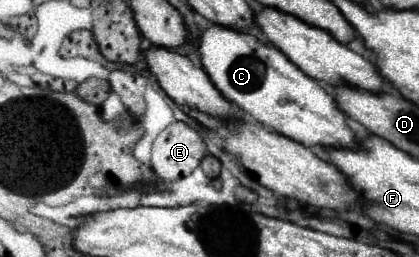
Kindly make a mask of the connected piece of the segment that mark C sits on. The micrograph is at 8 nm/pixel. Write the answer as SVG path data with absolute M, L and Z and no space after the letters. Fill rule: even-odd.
M220 24L202 30L198 42L200 60L212 84L228 102L236 104L256 122L306 146L344 148L356 144L354 132L346 126L346 116L334 108L334 98L316 80L290 64L278 48L270 48L250 32Z

